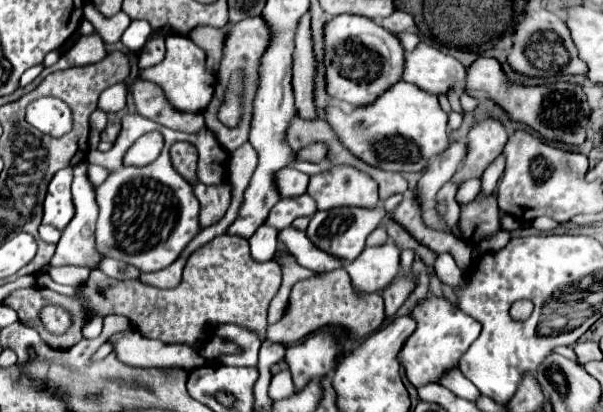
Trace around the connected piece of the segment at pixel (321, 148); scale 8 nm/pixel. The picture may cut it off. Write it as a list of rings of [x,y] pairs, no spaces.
[[[311,145],[311,149],[303,149],[303,153],[299,153],[299,159],[311,161],[311,163],[323,163],[325,161],[325,145]]]

